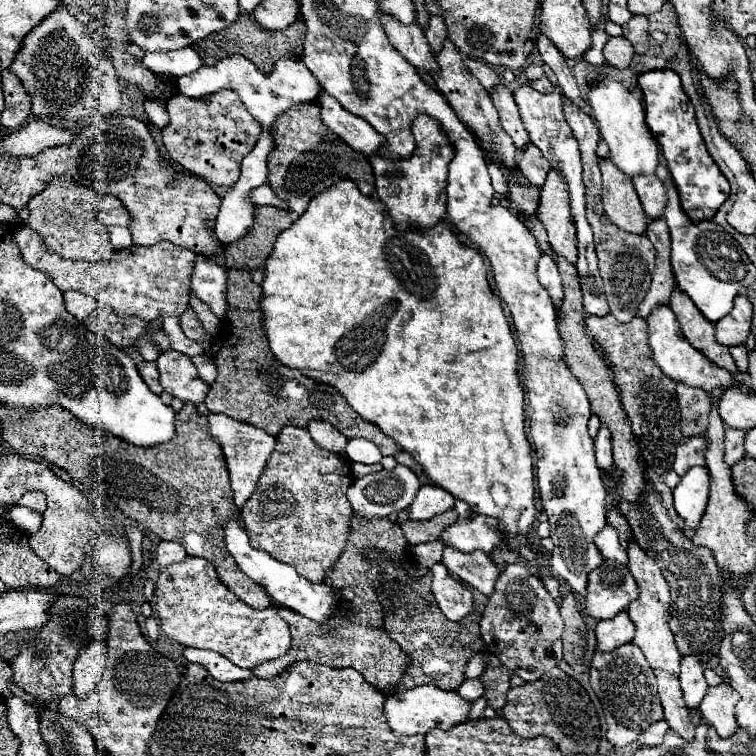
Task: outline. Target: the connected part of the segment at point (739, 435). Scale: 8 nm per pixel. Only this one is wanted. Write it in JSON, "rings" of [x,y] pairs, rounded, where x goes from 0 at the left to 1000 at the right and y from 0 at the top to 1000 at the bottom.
{"rings":[[[970,566],[959,569],[959,603],[956,603],[956,608],[962,616],[972,616],[985,603],[983,577],[985,577],[983,569],[970,569]]]}

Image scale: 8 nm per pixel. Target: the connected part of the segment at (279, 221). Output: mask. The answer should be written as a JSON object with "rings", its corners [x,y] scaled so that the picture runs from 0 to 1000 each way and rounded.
{"rings":[[[340,272],[335,286],[335,299],[327,312],[303,323],[298,331],[298,352],[300,354],[319,354],[319,357],[337,357],[345,354],[358,336],[361,320],[369,307],[388,296],[388,286],[364,272]]]}

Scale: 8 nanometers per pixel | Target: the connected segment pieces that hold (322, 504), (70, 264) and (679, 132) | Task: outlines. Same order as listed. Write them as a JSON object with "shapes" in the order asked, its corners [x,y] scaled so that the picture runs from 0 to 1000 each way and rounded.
{"shapes":[[[[377,563],[364,587],[364,598],[353,608],[351,624],[327,661],[327,667],[319,672],[319,688],[324,693],[324,701],[329,706],[329,717],[340,728],[351,728],[364,741],[385,746],[401,765],[425,772],[433,762],[435,751],[448,741],[448,735],[456,730],[459,712],[464,709],[464,669],[456,659],[459,646],[467,638],[464,627],[464,611],[456,608],[448,601],[425,595],[409,577],[403,566]]],[[[36,299],[20,304],[20,323],[30,339],[30,344],[41,354],[52,354],[65,360],[73,378],[83,386],[102,384],[112,392],[120,392],[131,405],[142,405],[157,421],[187,421],[192,426],[210,423],[213,434],[221,439],[226,452],[226,463],[237,463],[247,471],[271,468],[269,458],[258,450],[250,450],[237,434],[237,415],[247,407],[253,381],[250,365],[255,354],[258,336],[239,325],[224,320],[208,320],[202,325],[173,323],[165,331],[155,331],[152,339],[142,347],[107,347],[107,344],[86,344],[67,331],[62,331],[49,307]]],[[[861,93],[845,101],[845,116],[853,127],[858,175],[864,177],[882,212],[882,222],[896,246],[906,283],[917,294],[940,291],[951,272],[964,262],[964,241],[933,196],[933,188],[922,169],[917,138],[901,116],[901,103],[890,93]]]]}

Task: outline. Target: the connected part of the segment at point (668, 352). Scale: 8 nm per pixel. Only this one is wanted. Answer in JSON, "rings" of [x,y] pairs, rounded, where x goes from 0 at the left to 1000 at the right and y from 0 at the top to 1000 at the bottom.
{"rings":[[[880,402],[880,405],[872,405],[866,407],[858,421],[856,421],[856,442],[858,442],[858,460],[864,466],[864,476],[866,481],[874,487],[877,495],[882,495],[888,503],[893,505],[903,505],[909,511],[917,511],[917,513],[927,513],[933,516],[935,521],[940,521],[946,513],[956,513],[956,516],[964,516],[964,513],[975,513],[978,519],[993,519],[991,508],[980,505],[980,503],[972,503],[972,497],[967,492],[962,492],[959,487],[948,484],[948,481],[940,481],[940,476],[935,476],[935,471],[925,468],[922,460],[917,460],[901,442],[901,434],[898,434],[898,426],[893,421],[893,415],[888,413],[888,407]]]}

